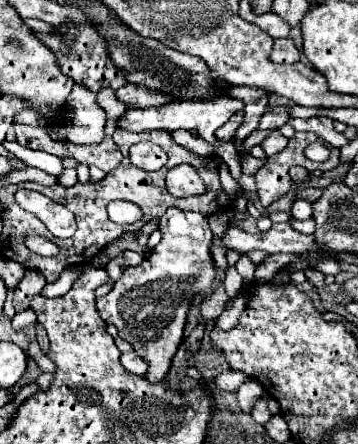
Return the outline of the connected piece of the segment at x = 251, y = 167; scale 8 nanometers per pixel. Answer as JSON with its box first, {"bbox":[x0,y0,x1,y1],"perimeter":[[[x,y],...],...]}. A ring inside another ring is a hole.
{"bbox":[241,155,265,177],"perimeter":[[[247,155],[247,157],[243,157],[243,159],[241,159],[243,173],[245,173],[245,175],[249,175],[249,177],[253,177],[253,175],[257,173],[257,169],[259,169],[259,167],[263,167],[263,165],[265,165],[265,161],[263,161],[263,159],[255,159],[255,157],[251,157],[251,155]]]}

